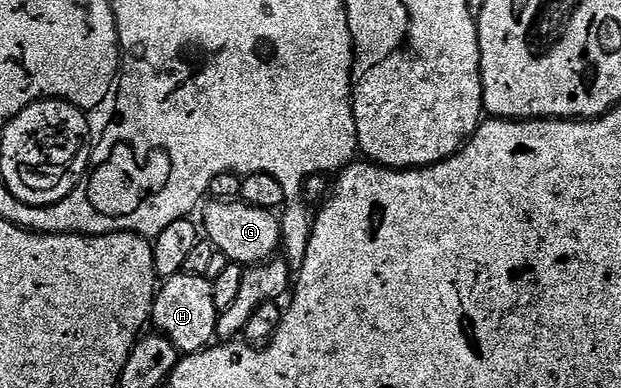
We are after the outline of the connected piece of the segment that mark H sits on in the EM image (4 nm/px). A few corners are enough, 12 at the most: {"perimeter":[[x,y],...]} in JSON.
{"perimeter":[[178,273],[151,321],[183,355],[203,352],[218,324],[213,281]]}

